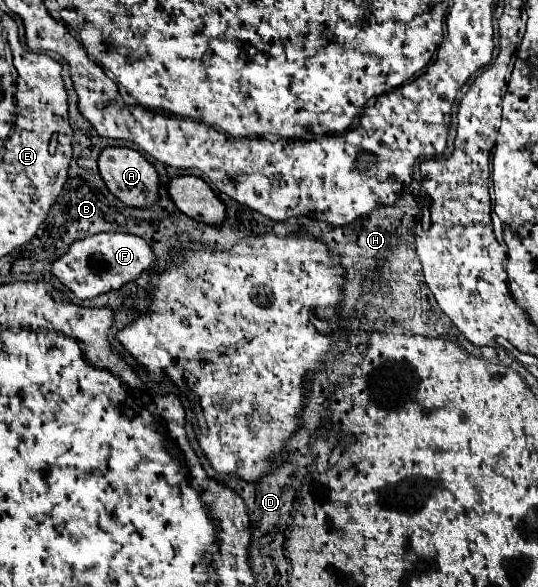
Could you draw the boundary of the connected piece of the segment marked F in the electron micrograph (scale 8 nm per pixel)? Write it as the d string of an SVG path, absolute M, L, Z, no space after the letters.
M98 233L72 243L70 249L52 265L52 273L70 291L74 291L78 299L94 299L102 293L120 289L122 285L138 279L144 271L154 269L154 265L154 251L142 237L128 233Z

